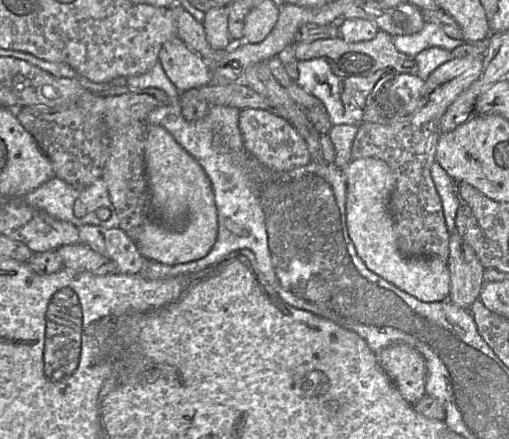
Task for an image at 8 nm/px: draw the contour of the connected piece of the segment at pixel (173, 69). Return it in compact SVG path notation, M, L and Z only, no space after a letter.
M179 37L163 44L159 52L159 62L179 92L207 86L211 82L209 64Z

